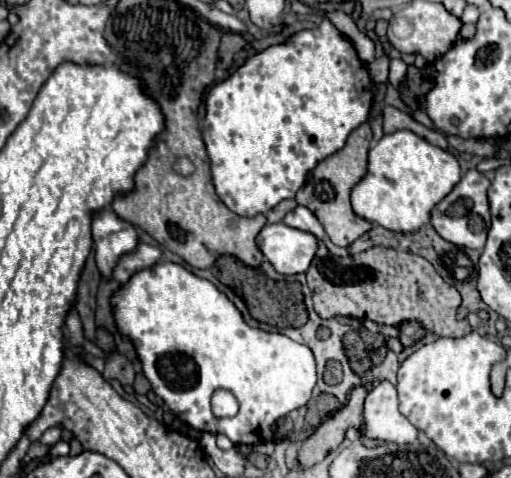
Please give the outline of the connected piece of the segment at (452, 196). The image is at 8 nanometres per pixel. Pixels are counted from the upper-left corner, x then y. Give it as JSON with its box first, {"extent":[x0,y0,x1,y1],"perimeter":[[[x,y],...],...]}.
{"extent":[431,170,489,248],"perimeter":[[[469,170],[455,188],[431,210],[431,226],[437,230],[441,238],[445,238],[451,244],[465,246],[465,248],[481,248],[487,238],[489,230],[489,204],[487,204],[487,188],[489,180],[477,172]]]}

